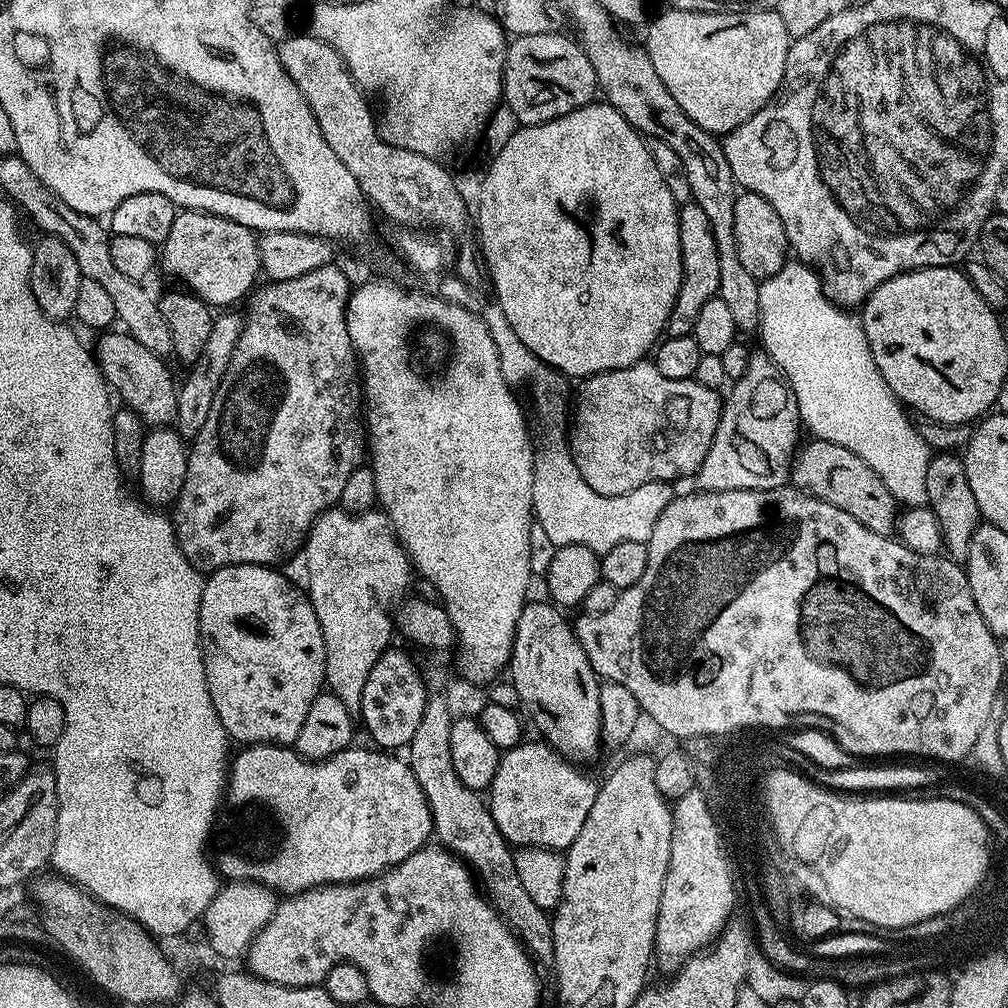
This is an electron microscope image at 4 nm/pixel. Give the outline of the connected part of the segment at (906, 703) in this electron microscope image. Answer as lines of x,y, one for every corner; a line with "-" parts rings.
785,486
785,487
783,487
783,488
771,488
771,489
770,489
770,490
722,490
722,491
721,491
721,492
705,492
705,491
703,491
703,490
691,490
691,491
692,491
692,492
688,492
688,493
686,493
686,494
685,494
685,496
680,496
680,495
677,495
677,496
676,496
676,497
675,497
675,498
674,498
674,499
672,499
672,501
671,501
671,502
670,502
670,506
666,506
666,510
662,510
662,515
661,515
661,517
659,517
659,518
658,518
658,522
654,522
654,530
653,530
653,531
652,531
652,533
651,533
651,534
650,534
650,538
649,538
649,539
648,539
648,543
647,543
647,545
648,545
648,561
647,561
647,562
646,562
646,574
642,574
642,578
641,578
641,579
640,579
640,580
639,580
639,582
638,582
638,583
636,583
636,584
635,584
635,585
634,585
634,586
630,586
630,587
629,587
629,588
625,588
625,589
623,589
623,591
621,591
621,592
620,592
620,593
619,593
619,595
617,595
617,597
616,597
616,601
615,601
615,602
614,602
614,606
613,606
613,607
612,607
612,608
611,608
611,609
610,609
610,610
606,610
606,611
605,611
605,612
603,612
603,613
602,613
602,614
584,614
584,615
581,615
581,617
582,617
582,618
581,618
581,620
580,620
580,621
578,621
578,622
577,622
577,621
575,621
575,624
574,624
574,631
575,631
575,633
576,633
576,637
577,637
577,638
578,638
578,642
579,642
579,643
580,643
580,645
581,645
581,646
582,646
582,650
586,650
586,658
590,658
590,662
591,662
591,663
592,663
592,668
593,668
593,670
594,670
594,671
595,671
595,672
596,672
596,674
597,674
597,676
599,676
599,677
601,677
601,678
603,678
603,679
604,679
604,680
613,680
613,681
614,681
614,682
618,682
618,683
619,683
619,684
621,684
621,685
622,685
622,686
626,686
626,690
630,690
630,694
634,694
634,698
638,698
638,702
639,702
639,703
640,703
640,711
641,711
641,713
643,713
643,715
644,715
644,716
645,716
645,717
647,717
647,719
648,719
648,716
649,716
649,718
650,718
650,719
652,719
652,720
653,720
653,722
654,722
654,723
656,723
656,724
657,724
657,726
658,726
658,727
660,727
660,728
661,728
661,730
662,730
662,731
664,731
664,732
669,732
669,734
670,734
670,735
672,735
672,736
700,736
700,737
696,737
696,738
728,738
728,737
729,737
729,736
731,736
731,734
732,734
732,733
739,733
739,734
740,734
740,733
743,733
743,732
744,732
744,731
745,731
745,730
748,730
748,729
750,729
750,728
751,728
751,726
753,726
753,725
759,725
759,726
766,726
766,727
768,727
768,728
770,728
770,729
775,729
775,730
782,730
782,728
784,728
784,727
785,727
785,728
784,728
784,729
787,729
787,728
788,728
788,727
789,727
789,725
788,725
788,726
787,726
787,724
788,724
788,723
790,723
790,722
791,722
791,720
796,720
796,719
800,719
800,720
801,720
801,721
800,721
800,722
799,722
799,723
800,723
800,724
801,724
801,725
804,725
804,726
815,726
815,727
817,727
817,728
820,728
820,729
822,729
822,731
824,731
824,732
829,732
829,733
830,733
830,735
832,735
832,737
833,737
833,738
834,738
834,739
836,739
836,741
837,741
837,742
839,742
839,743
840,743
840,744
841,744
841,746
843,746
843,748
844,748
844,749
846,749
846,751
848,751
848,752
851,752
851,753
852,753
852,755
853,755
853,757
856,757
856,758
860,758
860,756
896,756
896,755
898,755
898,754
899,754
899,752
901,752
901,754
902,754
902,755
904,755
904,756
933,756
933,758
934,758
934,759
936,759
936,760
960,760
960,759
962,759
962,758
963,758
963,756
965,756
965,757
967,757
967,756
968,756
968,755
969,755
969,753
971,753
971,751
972,751
972,747
973,747
973,746
974,746
974,742
975,742
975,740
977,740
977,738
978,738
978,734
979,734
979,732
981,732
981,730
982,730
982,726
986,726
986,722
987,722
987,721
988,721
988,720
990,720
990,719
993,719
993,716
994,716
994,712
992,712
992,707
994,707
994,706
995,706
995,704
996,704
996,695
998,695
998,694
999,694
999,692
1000,692
1000,683
1002,683
1002,682
1003,682
1003,680
1004,680
1004,656
1003,656
1003,654
1002,654
1002,653
1000,653
1000,644
1001,644
1001,641
1000,641
1000,640
999,640
999,639
998,639
998,637
997,637
997,636
996,636
996,635
994,635
994,634
993,634
993,632
992,632
992,631
991,631
991,630
990,630
990,626
986,626
986,622
982,622
982,614
978,614
978,606
974,606
974,594
970,594
970,582
969,582
969,581
968,581
968,576
967,576
967,575
966,575
966,573
965,573
965,572
964,572
964,570
963,570
963,567
961,567
961,565
960,565
960,564
959,564
959,563
957,563
957,561
955,561
955,560
953,560
953,559
951,559
951,558
949,558
949,557
948,557
948,556
947,556
947,555
944,555
944,554
933,554
933,555
930,555
930,556
921,556
921,555
920,555
920,553
919,553
919,552
915,552
915,551
914,551
914,550
910,550
910,549
909,549
909,548
907,548
907,547
906,547
906,546
905,546
905,544
901,544
901,543
900,543
900,541
899,541
899,539
896,539
896,538
893,538
893,537
892,537
892,536
883,536
883,535
882,535
882,534
874,534
874,530
866,530
866,526
862,526
862,522
858,522
858,518
850,518
850,514
846,514
846,510
838,510
838,506
830,506
830,502
822,502
822,501
821,501
821,500
819,500
819,499
818,499
818,498
814,498
814,497
813,497
813,496
811,496
811,495
810,495
810,494
806,494
806,493
805,493
805,492
802,492
802,491
800,491
800,489
799,489
799,488
797,488
797,487
795,487
795,486

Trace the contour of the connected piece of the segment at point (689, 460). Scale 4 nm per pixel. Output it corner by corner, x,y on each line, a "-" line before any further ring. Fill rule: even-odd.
648,358
625,368
589,376
581,384
584,385
581,386
576,400
574,396
574,407
570,412
570,451
574,466
578,466
578,474
582,474
586,486
590,486
590,490
598,490
598,494
617,496
618,494
626,494
630,490
638,490
638,486
646,486
646,482
654,482
655,480
677,482
676,480
682,479
683,476
695,477
696,472
702,466
702,458
706,458
706,450
710,450
710,442
714,442
714,430
718,430
722,396
717,389
702,386
695,378
691,380
666,378
663,374
658,374
655,363

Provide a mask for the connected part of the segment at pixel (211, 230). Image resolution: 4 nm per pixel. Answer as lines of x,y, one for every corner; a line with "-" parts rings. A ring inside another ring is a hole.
180,210
174,218
174,226
170,226
170,234
162,245
162,268
172,276
181,280
183,287
206,301
216,310
224,310
229,306
236,306
240,299
247,297
257,283
256,275
261,275
260,242
257,233
251,228
242,226
225,216
211,216
208,212
199,210

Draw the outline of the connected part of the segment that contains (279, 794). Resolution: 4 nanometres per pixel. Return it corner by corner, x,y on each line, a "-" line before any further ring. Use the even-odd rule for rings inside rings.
249,744
241,747
240,753
237,756
235,753
231,757
228,769
226,811
222,816
224,833
220,836
219,875
228,882
253,880
254,883
262,885
263,888
267,888
273,893
284,892
280,894
285,897
297,896
299,892
305,892
323,884
350,884
354,880
367,880
369,876
377,876
379,872
384,872
386,869
394,867
395,864
401,864
403,860
410,858
410,854
425,847
434,836
432,815
430,806
426,802
426,794
422,794
422,786
418,786
418,778
414,778
412,765
408,763
407,759
400,757
399,760
396,757
399,755
393,754
391,751
368,748
359,748
359,746
344,748
330,758
315,761
301,756
295,747
283,744

